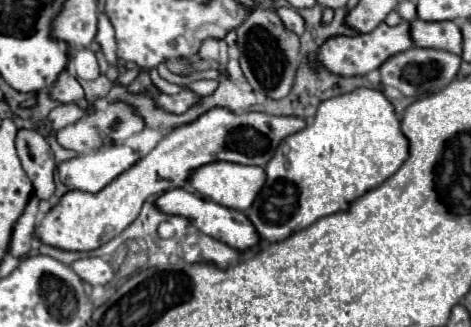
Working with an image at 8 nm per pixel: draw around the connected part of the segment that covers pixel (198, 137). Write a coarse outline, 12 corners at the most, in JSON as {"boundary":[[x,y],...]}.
{"boundary":[[211,108],[95,194],[69,190],[37,236],[95,250],[141,204],[225,160],[265,166],[307,122]]}

